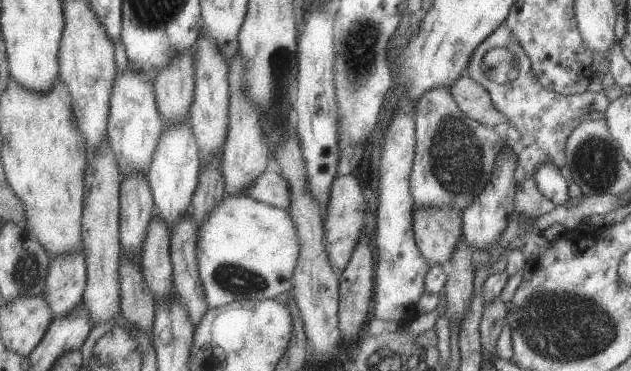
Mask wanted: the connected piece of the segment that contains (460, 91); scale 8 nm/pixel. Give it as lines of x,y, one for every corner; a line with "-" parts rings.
462,72
448,88
460,112
468,118
489,127
506,122
504,115
492,106
488,93
466,72

